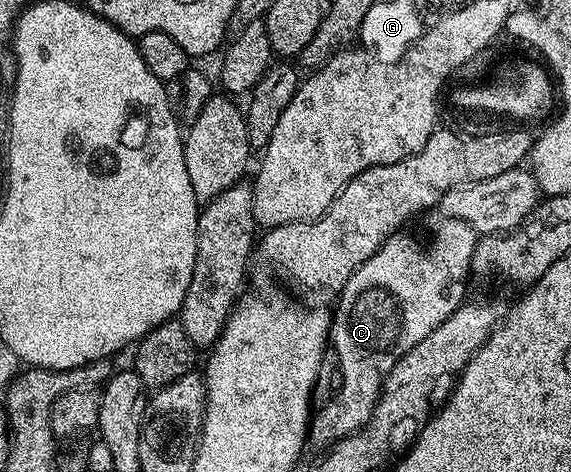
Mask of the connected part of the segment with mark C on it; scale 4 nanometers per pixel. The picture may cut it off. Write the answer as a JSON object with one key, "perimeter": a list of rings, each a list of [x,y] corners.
{"perimeter":[[[442,216],[434,226],[434,235],[430,243],[422,247],[414,238],[409,238],[406,232],[392,235],[376,253],[344,284],[344,288],[337,295],[338,311],[332,314],[332,354],[338,357],[338,366],[342,369],[342,391],[323,408],[313,415],[308,433],[308,442],[311,447],[322,446],[329,448],[349,434],[356,433],[370,422],[378,397],[382,395],[382,383],[386,381],[388,372],[428,332],[440,328],[456,307],[462,305],[466,294],[466,277],[471,277],[472,256],[478,247],[480,235],[470,225],[459,218]]]}

